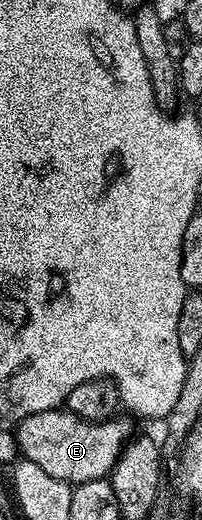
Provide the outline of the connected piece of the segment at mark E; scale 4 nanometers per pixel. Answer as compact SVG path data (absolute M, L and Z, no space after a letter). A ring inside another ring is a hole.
M57 407L18 421L17 448L22 459L41 466L45 474L53 474L53 478L63 480L66 484L74 486L90 480L102 480L115 467L116 460L133 436L130 422L119 419L94 424Z

